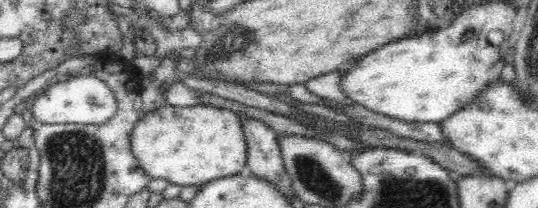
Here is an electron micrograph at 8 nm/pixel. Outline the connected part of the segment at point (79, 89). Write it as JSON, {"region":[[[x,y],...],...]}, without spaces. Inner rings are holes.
{"region":[[[75,75],[60,78],[42,91],[34,101],[31,109],[32,116],[40,124],[83,124],[102,125],[106,123],[116,109],[116,102],[112,92],[92,75]]]}

